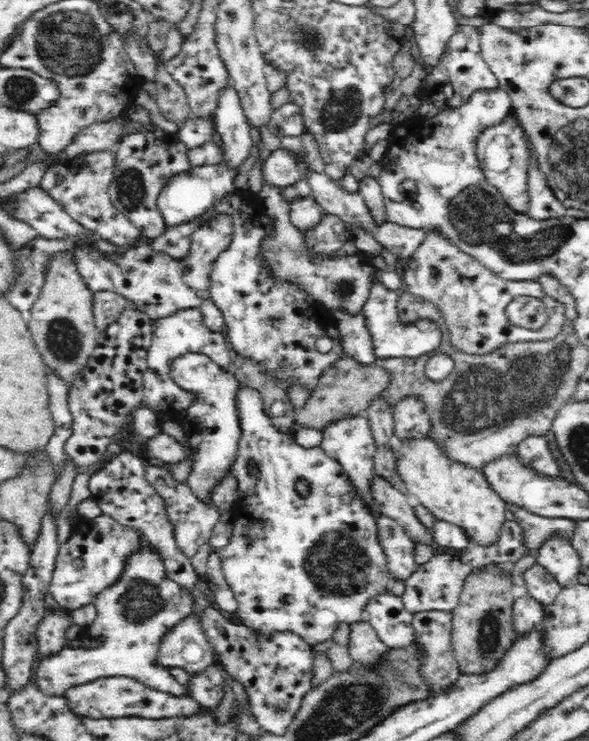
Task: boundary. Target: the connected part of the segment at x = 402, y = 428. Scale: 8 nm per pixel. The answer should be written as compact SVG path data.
M418 395L403 396L394 404L394 433L399 440L426 435L430 430L430 417L424 399Z

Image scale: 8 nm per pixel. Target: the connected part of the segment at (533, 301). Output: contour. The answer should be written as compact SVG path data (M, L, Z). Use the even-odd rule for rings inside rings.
M530 295L515 296L506 305L505 313L510 324L527 330L543 329L548 320L545 303Z

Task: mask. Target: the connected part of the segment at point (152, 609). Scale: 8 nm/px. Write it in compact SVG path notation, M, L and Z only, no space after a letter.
M142 546L142 550L138 554L132 554L128 558L128 564L126 564L126 570L124 570L122 578L114 586L106 588L104 592L100 592L96 596L94 605L96 605L98 616L88 626L88 631L93 636L80 640L82 648L66 647L65 650L54 654L54 656L39 660L40 664L36 669L35 680L38 691L43 691L46 695L54 697L66 697L67 692L92 683L97 679L128 677L138 680L154 691L164 692L176 697L188 696L187 686L177 682L168 673L168 670L156 660L162 637L178 622L182 622L188 616L196 613L194 604L192 592L174 582L166 574L166 569L157 551L152 547Z

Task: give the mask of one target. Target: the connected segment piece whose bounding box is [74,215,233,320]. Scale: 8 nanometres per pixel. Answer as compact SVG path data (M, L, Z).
M221 215L198 228L191 237L189 254L182 260L168 257L152 249L152 245L144 243L123 249L124 254L118 263L104 259L99 251L92 251L87 246L74 247L75 262L92 292L118 292L129 301L134 301L136 308L151 319L166 318L178 310L198 309L205 300L211 298L210 277L213 265L232 241L232 221L232 218Z

